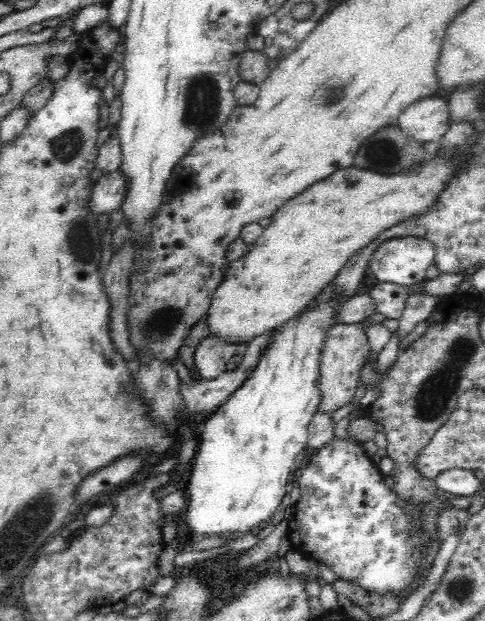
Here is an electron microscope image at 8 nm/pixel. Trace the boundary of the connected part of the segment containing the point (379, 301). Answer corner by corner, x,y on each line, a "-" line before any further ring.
378,282
368,291
372,298
374,312
382,314
385,319
400,320
407,306
408,296
416,286
401,286
396,283

